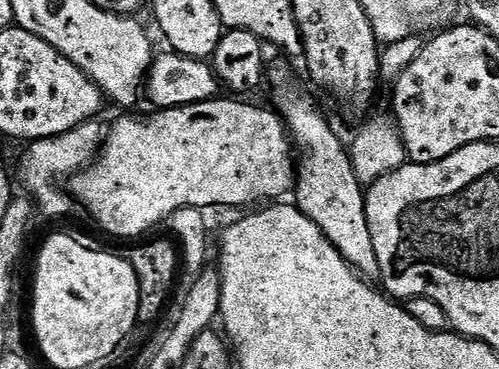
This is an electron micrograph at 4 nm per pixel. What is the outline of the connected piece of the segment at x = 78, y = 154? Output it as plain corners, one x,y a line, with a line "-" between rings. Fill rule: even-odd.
98,121
83,123
76,126
66,134
59,134
58,137
42,138
33,140
18,167
16,172
17,182
27,190
25,191
35,205
37,214
48,219
56,219
64,216
72,206
72,199
69,194
64,194
58,189
50,189
50,179
60,179
79,174
85,166
91,164
103,146
104,128

